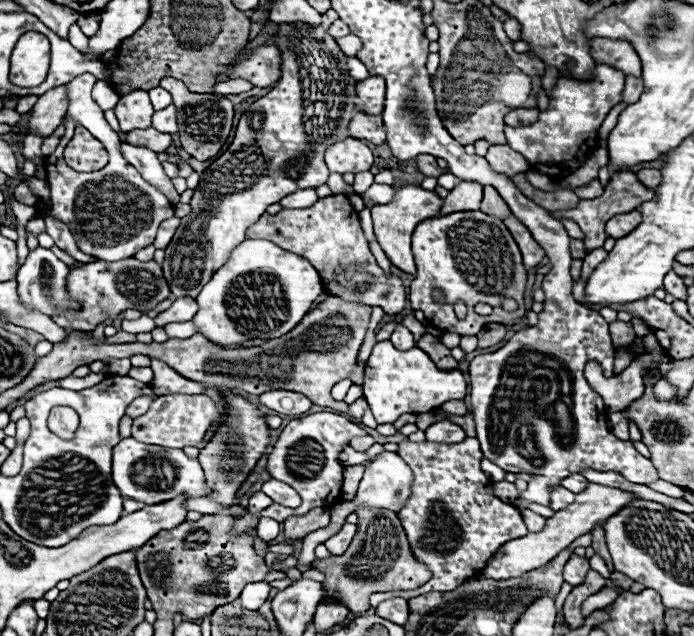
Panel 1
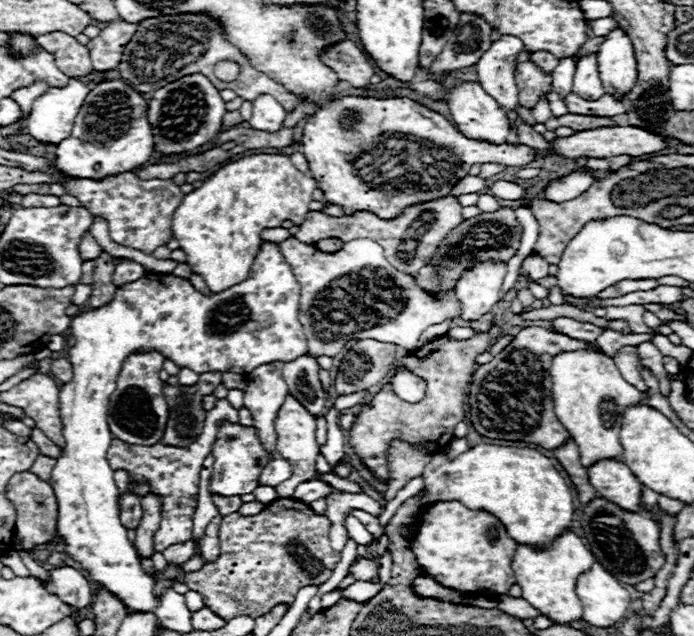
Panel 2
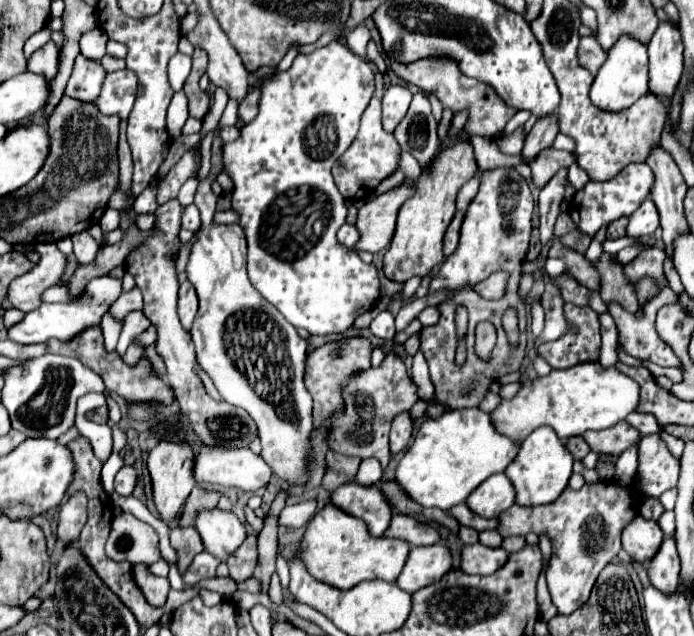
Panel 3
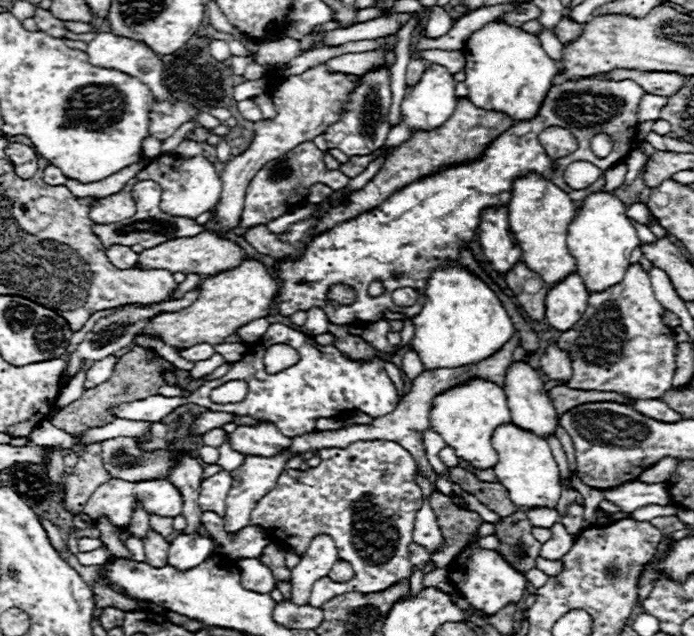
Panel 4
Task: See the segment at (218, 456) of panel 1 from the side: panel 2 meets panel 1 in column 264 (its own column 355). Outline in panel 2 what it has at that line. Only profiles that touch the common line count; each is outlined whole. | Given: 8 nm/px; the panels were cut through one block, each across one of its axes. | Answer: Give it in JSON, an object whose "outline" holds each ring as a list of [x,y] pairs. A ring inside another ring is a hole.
{"outline":[[[480,332],[474,334],[468,340],[452,340],[446,336],[440,336],[432,340],[430,344],[422,346],[416,354],[400,358],[416,376],[422,380],[428,380],[428,390],[424,400],[410,404],[400,400],[396,394],[392,394],[390,386],[384,384],[380,392],[374,396],[380,398],[380,420],[372,412],[372,408],[362,406],[360,416],[356,416],[354,426],[350,428],[350,444],[356,448],[356,454],[362,458],[362,462],[380,478],[388,480],[388,466],[386,466],[386,444],[402,436],[412,444],[422,444],[430,454],[438,454],[448,442],[452,440],[454,428],[458,422],[464,420],[464,400],[468,394],[468,384],[472,380],[472,370],[476,370],[474,358],[490,348],[490,336]],[[428,444],[428,446],[426,446]]]}

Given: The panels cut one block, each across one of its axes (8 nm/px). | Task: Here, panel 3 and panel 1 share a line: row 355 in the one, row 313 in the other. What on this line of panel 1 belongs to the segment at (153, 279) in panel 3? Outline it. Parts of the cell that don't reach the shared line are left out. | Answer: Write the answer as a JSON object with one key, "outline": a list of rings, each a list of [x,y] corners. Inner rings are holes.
{"outline":[[[176,298],[168,310],[160,312],[154,318],[154,322],[156,322],[156,326],[166,326],[174,320],[192,320],[192,316],[196,312],[198,312],[198,304],[194,298]]]}

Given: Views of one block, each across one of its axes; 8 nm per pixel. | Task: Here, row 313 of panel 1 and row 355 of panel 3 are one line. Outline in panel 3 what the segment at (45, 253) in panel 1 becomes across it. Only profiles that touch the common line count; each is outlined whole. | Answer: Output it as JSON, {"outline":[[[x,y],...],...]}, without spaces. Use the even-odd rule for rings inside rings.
{"outline":[[[44,354],[32,360],[24,360],[18,366],[4,368],[4,390],[2,404],[10,412],[10,422],[14,430],[24,432],[28,438],[52,438],[56,440],[74,424],[76,400],[88,392],[104,394],[112,414],[112,422],[120,422],[120,406],[106,392],[102,378],[86,368],[80,360],[56,354]]]}

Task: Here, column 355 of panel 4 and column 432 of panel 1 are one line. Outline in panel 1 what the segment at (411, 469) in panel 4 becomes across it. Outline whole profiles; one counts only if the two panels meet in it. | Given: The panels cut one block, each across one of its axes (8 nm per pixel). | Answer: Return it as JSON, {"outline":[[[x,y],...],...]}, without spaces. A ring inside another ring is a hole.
{"outline":[[[466,438],[460,444],[404,440],[398,446],[398,454],[414,470],[412,496],[398,516],[408,534],[412,552],[432,568],[432,578],[416,590],[372,594],[372,608],[392,596],[408,600],[428,592],[452,592],[468,578],[480,574],[502,544],[528,534],[518,508],[492,494],[492,482],[480,468],[482,452],[478,438]]]}

